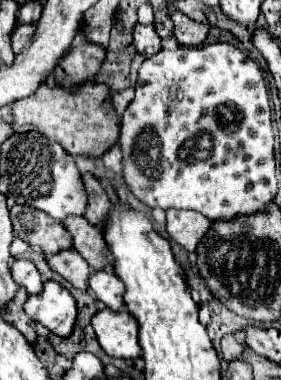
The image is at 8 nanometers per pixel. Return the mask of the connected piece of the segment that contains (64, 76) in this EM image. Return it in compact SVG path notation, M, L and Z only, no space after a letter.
M78 31L68 53L58 61L52 75L64 87L80 85L98 73L104 53L106 49L102 45L90 45L88 39L84 39L84 33Z

